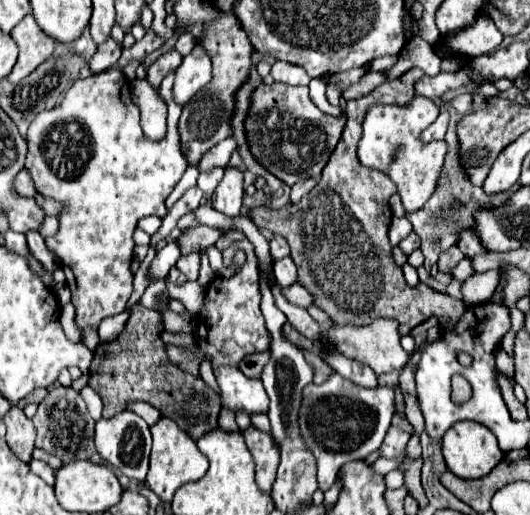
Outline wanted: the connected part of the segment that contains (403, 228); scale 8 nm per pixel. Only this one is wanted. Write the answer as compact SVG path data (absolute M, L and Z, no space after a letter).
M393 217L391 225L389 225L389 241L391 245L399 245L399 241L403 241L407 235L411 233L411 223L405 217Z

